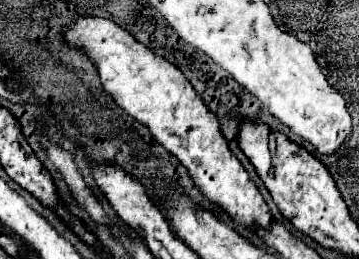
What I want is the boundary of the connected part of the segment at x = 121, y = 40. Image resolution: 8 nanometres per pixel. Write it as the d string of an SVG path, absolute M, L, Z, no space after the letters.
M79 17L77 23L65 27L65 43L79 47L89 55L99 69L103 89L131 117L147 125L153 137L189 169L195 185L209 201L217 203L235 221L241 221L251 229L255 229L255 225L269 227L271 213L257 185L227 147L215 115L173 63L155 55L109 19Z

